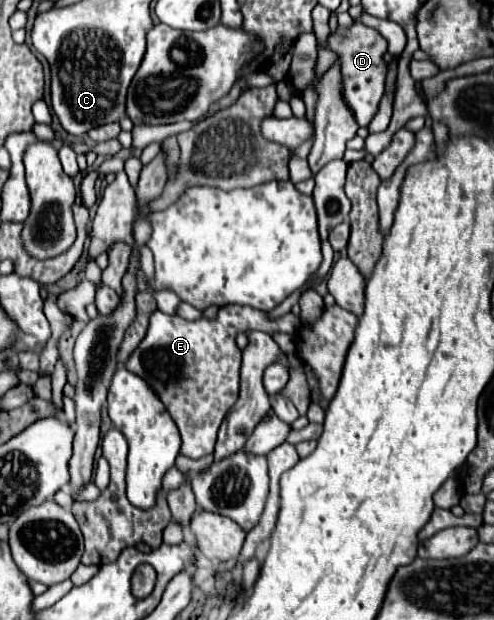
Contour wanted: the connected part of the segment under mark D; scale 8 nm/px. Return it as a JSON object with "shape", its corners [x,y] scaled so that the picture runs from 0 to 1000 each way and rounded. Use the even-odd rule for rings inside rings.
{"shape":[[[719,35],[706,45],[678,45],[662,58],[658,77],[682,87],[682,103],[686,103],[690,132],[694,132],[694,161],[706,171],[706,177],[715,181],[719,197],[727,203],[747,200],[751,190],[759,187],[767,161],[779,148],[779,126],[783,126],[787,106],[775,97],[775,87],[783,84],[783,65],[759,45]]]}

